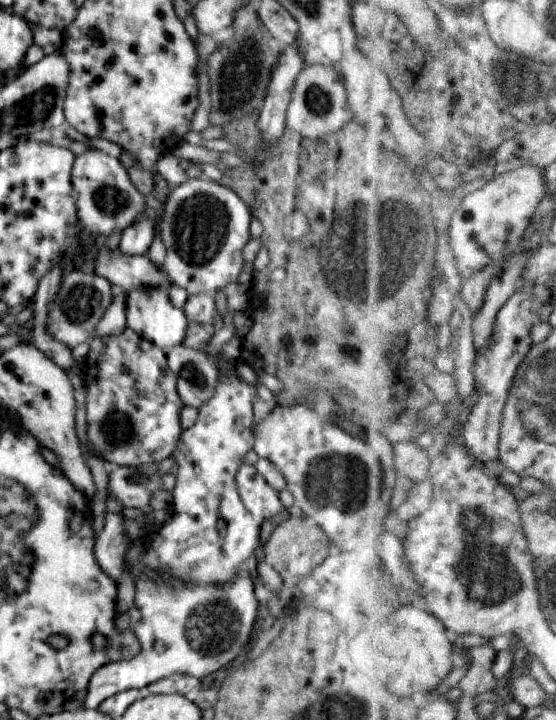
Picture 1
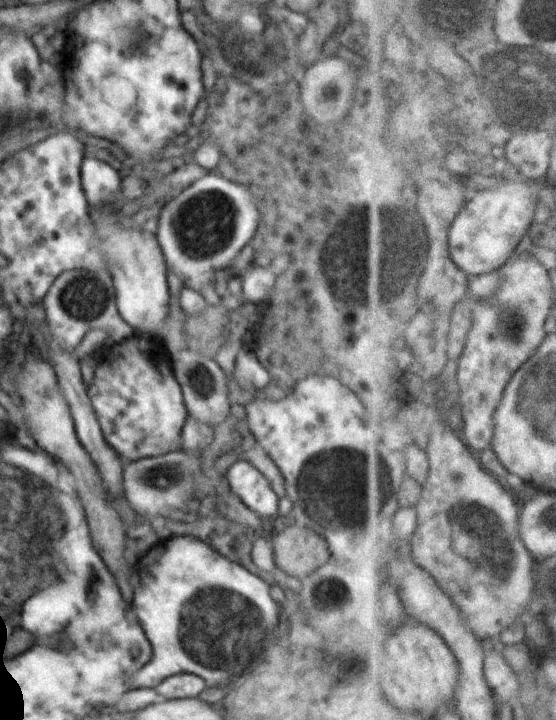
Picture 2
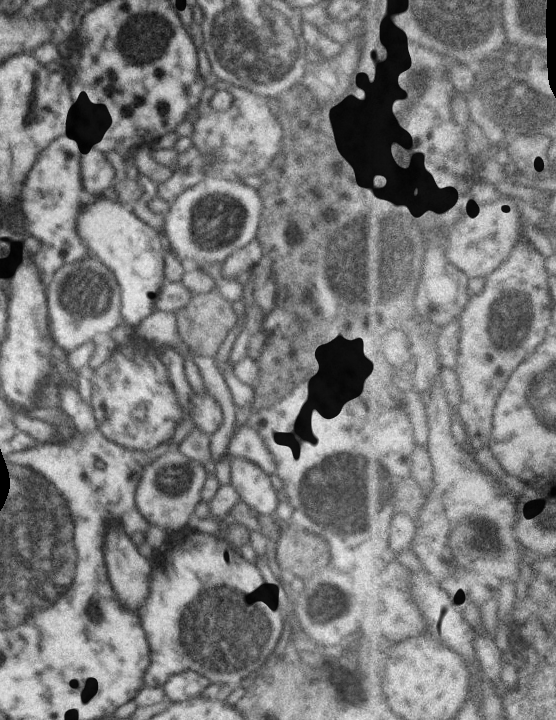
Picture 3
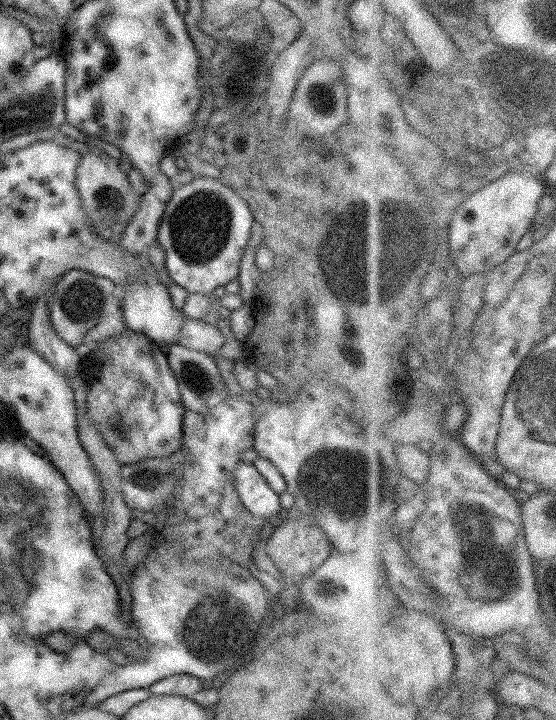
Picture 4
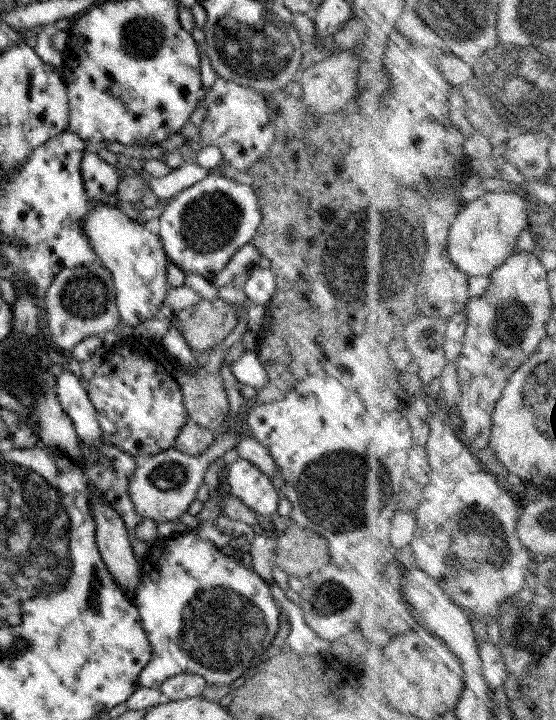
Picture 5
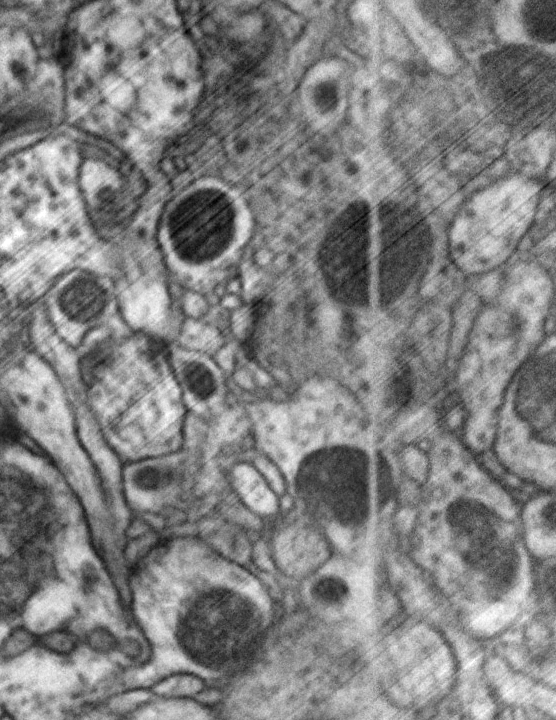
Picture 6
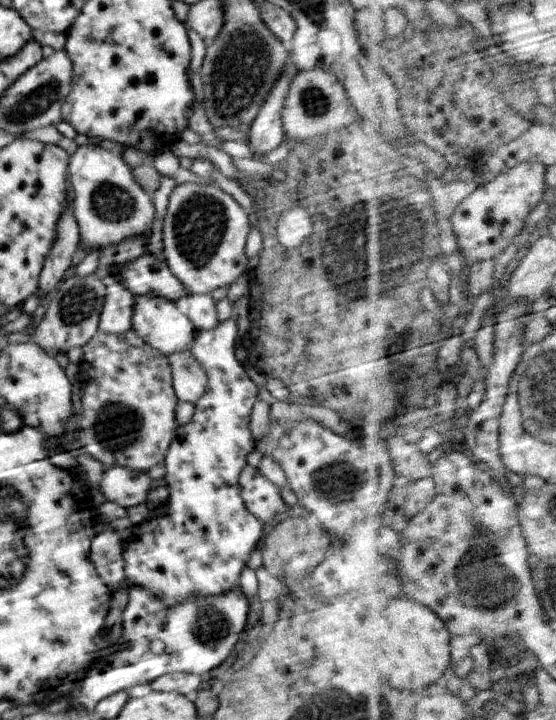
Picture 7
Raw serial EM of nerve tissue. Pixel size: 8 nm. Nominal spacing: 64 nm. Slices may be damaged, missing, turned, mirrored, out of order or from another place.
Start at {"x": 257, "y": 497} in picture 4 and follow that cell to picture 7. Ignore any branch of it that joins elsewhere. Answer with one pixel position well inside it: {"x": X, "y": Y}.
{"x": 262, "y": 498}

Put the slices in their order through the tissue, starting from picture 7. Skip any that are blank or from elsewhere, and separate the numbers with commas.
7, 1, 4, 6, 2, 5, 3

